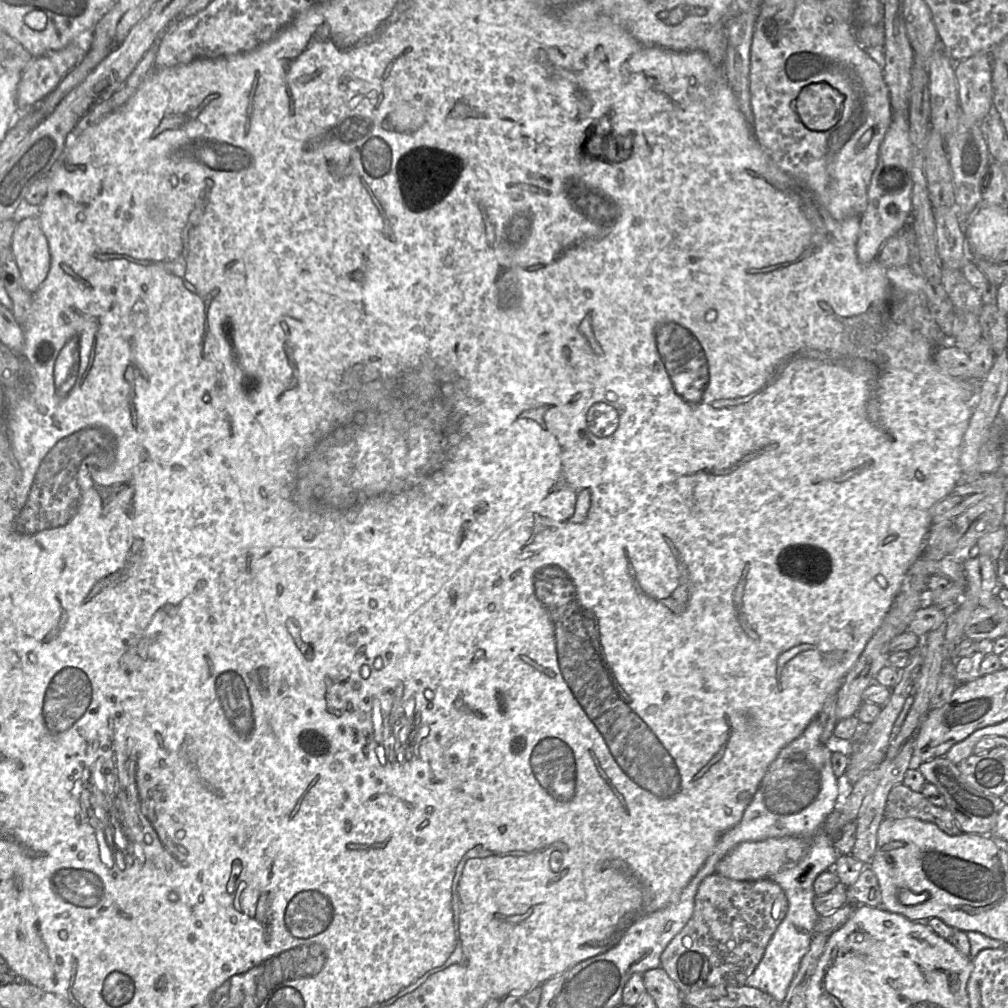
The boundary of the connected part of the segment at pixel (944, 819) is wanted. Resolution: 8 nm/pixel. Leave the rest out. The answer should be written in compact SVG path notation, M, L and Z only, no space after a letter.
M903 783L894 786L888 796L884 818L917 818L931 822L950 836L962 833L953 814L946 808L933 805L921 792L914 792Z

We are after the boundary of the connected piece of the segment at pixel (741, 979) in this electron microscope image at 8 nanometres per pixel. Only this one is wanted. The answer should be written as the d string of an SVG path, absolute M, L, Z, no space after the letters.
M720 874L706 877L695 895L694 912L685 927L671 940L660 957L660 967L683 995L719 985L745 986L788 911L782 888L771 879L737 881Z

